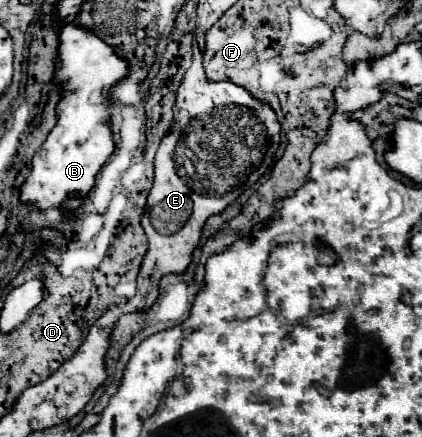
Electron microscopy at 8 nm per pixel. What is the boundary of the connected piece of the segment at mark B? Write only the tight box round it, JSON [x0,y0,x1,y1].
[19,107,115,213]

